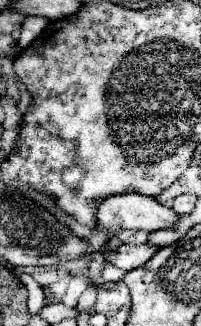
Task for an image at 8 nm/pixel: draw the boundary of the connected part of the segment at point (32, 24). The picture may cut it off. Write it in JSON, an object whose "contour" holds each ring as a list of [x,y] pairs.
{"contour":[[[26,17],[21,25],[21,34],[18,45],[21,49],[25,49],[44,31],[44,27],[48,25],[46,17]]]}

